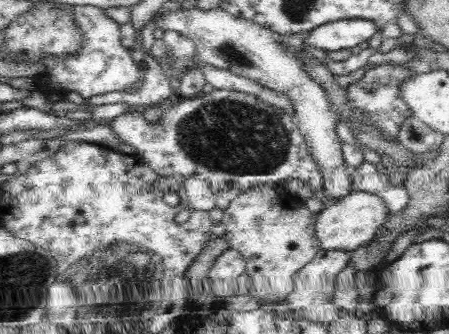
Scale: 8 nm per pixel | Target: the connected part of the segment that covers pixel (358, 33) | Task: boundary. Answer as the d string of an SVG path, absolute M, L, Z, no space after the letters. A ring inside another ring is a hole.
M355 19L335 21L305 34L305 44L329 53L350 49L356 51L379 32L373 21Z

